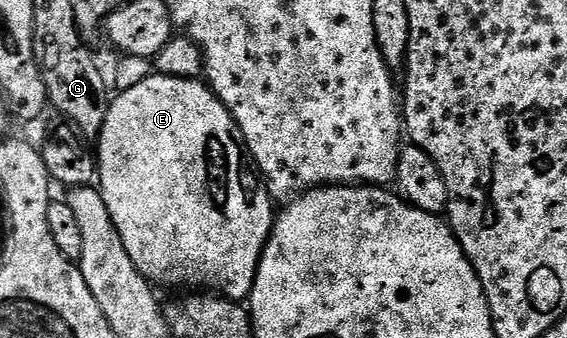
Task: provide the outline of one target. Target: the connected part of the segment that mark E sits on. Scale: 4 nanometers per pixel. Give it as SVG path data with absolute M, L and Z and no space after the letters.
M151 74L138 83L138 86L121 91L117 96L117 100L115 97L108 105L106 122L98 137L100 148L97 147L95 153L98 165L98 187L106 202L106 210L110 210L110 218L122 238L122 246L126 246L126 254L130 254L130 262L134 262L134 266L153 286L169 284L172 288L188 288L184 290L211 290L230 300L247 301L252 295L252 287L256 281L256 271L260 265L264 247L267 246L268 238L272 234L274 197L268 191L267 183L254 167L248 149L244 147L244 138L240 135L240 129L236 127L230 110L226 110L226 106L203 79L187 80Z

